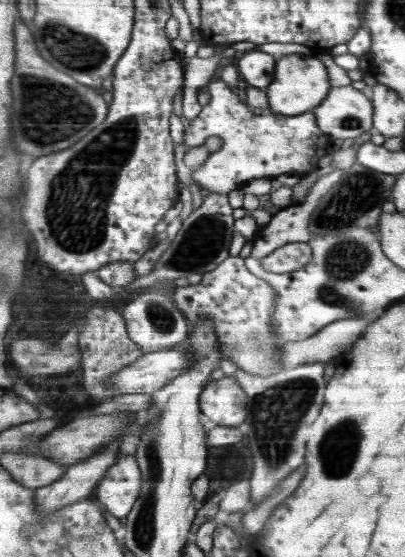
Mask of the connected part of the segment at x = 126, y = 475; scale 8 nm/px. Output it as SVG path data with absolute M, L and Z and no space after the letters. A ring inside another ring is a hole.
M118 455L95 487L94 499L113 517L123 520L139 500L143 474L131 455Z

